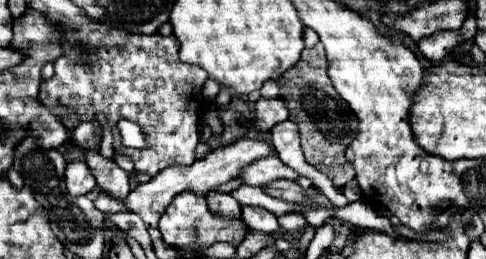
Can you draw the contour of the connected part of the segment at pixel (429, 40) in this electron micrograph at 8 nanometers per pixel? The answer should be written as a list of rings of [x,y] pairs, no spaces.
[[[437,32],[433,36],[425,36],[417,42],[421,54],[431,62],[441,62],[459,42],[463,36],[459,32]]]

